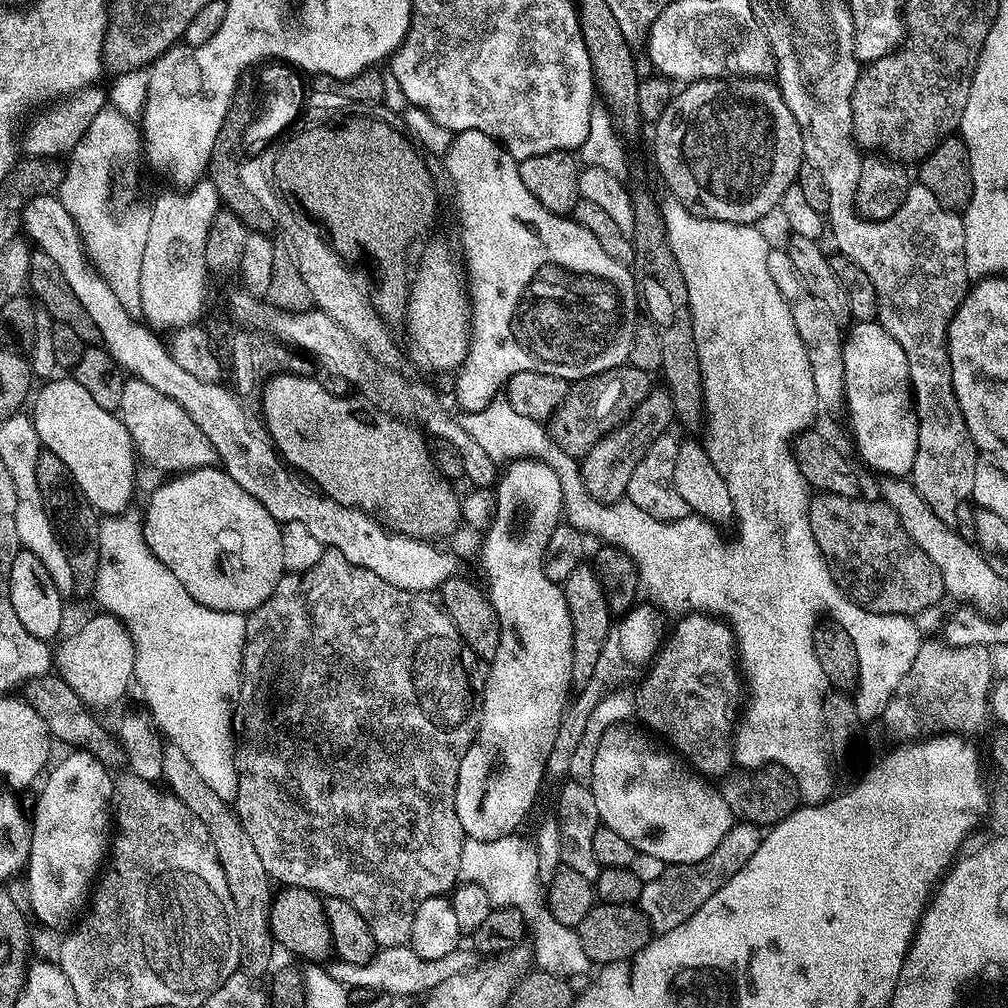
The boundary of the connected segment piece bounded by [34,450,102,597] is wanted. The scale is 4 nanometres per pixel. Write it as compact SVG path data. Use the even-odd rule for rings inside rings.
M40 451L38 466L34 466L34 474L38 474L38 490L42 493L42 506L46 506L62 550L66 550L66 562L70 562L70 570L74 572L73 593L77 597L79 595L91 597L95 593L98 578L101 517L80 495L72 475L68 472L68 467L53 452Z

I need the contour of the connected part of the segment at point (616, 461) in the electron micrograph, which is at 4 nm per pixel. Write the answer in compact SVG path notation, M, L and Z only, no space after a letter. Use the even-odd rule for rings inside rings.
M668 391L649 392L648 397L638 404L623 422L607 432L579 461L578 475L589 496L599 504L613 504L625 499L630 474L634 474L634 466L641 462L654 438L667 433L673 424L672 399Z

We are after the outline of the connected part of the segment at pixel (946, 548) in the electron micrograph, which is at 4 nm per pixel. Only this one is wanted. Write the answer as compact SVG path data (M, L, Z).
M888 478L883 481L884 493L882 499L896 511L902 526L910 538L922 550L926 550L926 558L938 566L942 574L945 593L949 597L953 596L956 602L973 602L978 606L985 606L991 600L996 600L1000 596L1000 591L1006 588L1006 582L997 572L986 562L986 558L981 554L975 544L968 544L961 536L957 536L951 527L948 528L941 517L936 516L911 483L904 478Z

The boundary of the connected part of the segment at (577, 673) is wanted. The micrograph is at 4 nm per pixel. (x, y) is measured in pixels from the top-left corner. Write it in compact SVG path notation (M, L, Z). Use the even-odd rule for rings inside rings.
M585 562L574 566L570 578L564 580L562 587L572 619L572 683L583 686L590 682L598 658L605 655L608 637L614 627L614 617L608 608L599 574L591 563Z

